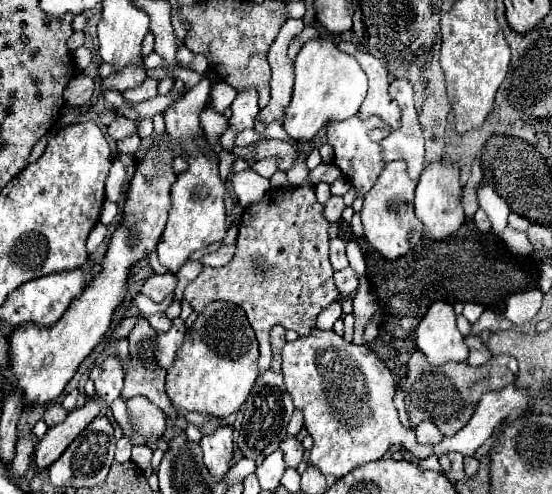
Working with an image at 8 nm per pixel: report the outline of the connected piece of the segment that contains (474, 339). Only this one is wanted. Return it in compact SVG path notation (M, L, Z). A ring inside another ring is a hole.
M469 335L465 341L467 341L469 351L471 351L471 355L469 355L469 359L467 359L469 365L479 367L479 365L485 365L485 363L491 359L491 353L489 353L489 349L485 347L485 343L481 341L481 337Z

